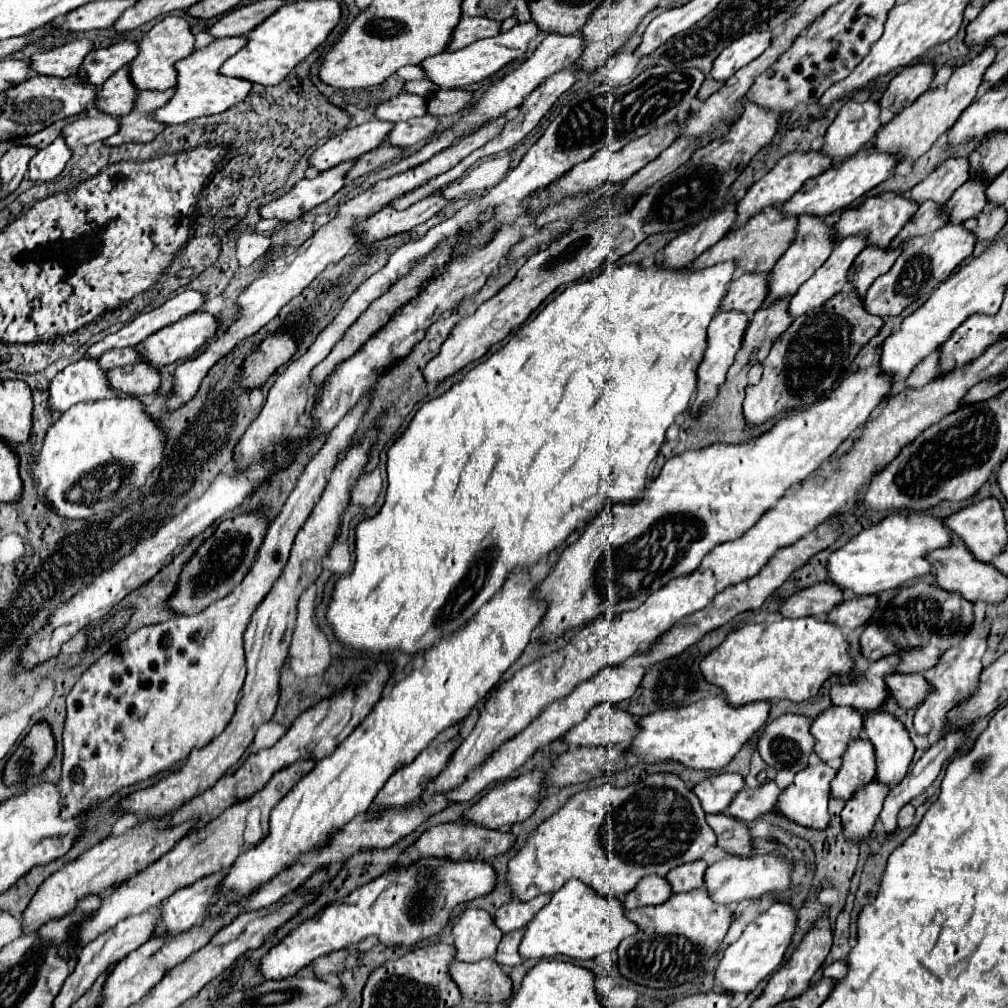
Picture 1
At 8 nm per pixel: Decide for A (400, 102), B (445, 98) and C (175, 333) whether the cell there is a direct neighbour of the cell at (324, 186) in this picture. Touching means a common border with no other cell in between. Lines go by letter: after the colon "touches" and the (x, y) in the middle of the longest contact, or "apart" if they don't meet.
A: apart
B: apart
C: apart

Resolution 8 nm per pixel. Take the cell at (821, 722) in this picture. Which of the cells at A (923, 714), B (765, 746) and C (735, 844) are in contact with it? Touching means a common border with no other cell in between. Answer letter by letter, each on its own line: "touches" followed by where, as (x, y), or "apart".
A: apart
B: touches (814, 738)
C: apart

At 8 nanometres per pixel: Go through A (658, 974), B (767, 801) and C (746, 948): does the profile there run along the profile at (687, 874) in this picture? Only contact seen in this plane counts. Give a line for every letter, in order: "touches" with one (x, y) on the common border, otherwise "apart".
A: touches (687, 890)
B: apart
C: apart

